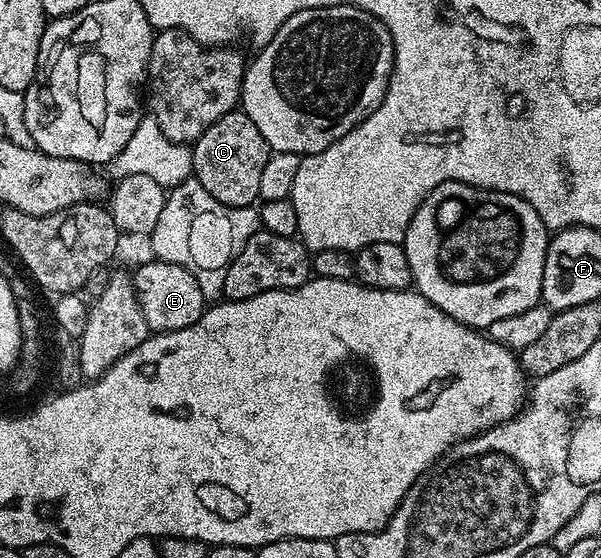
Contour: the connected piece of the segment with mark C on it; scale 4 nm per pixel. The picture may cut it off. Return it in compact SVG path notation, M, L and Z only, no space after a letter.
M235 110L212 122L212 126L208 126L208 130L194 141L192 151L193 179L198 180L216 202L224 202L224 206L233 208L248 208L259 199L260 178L271 151L264 142L264 134L256 130L256 122L252 122L246 112Z

